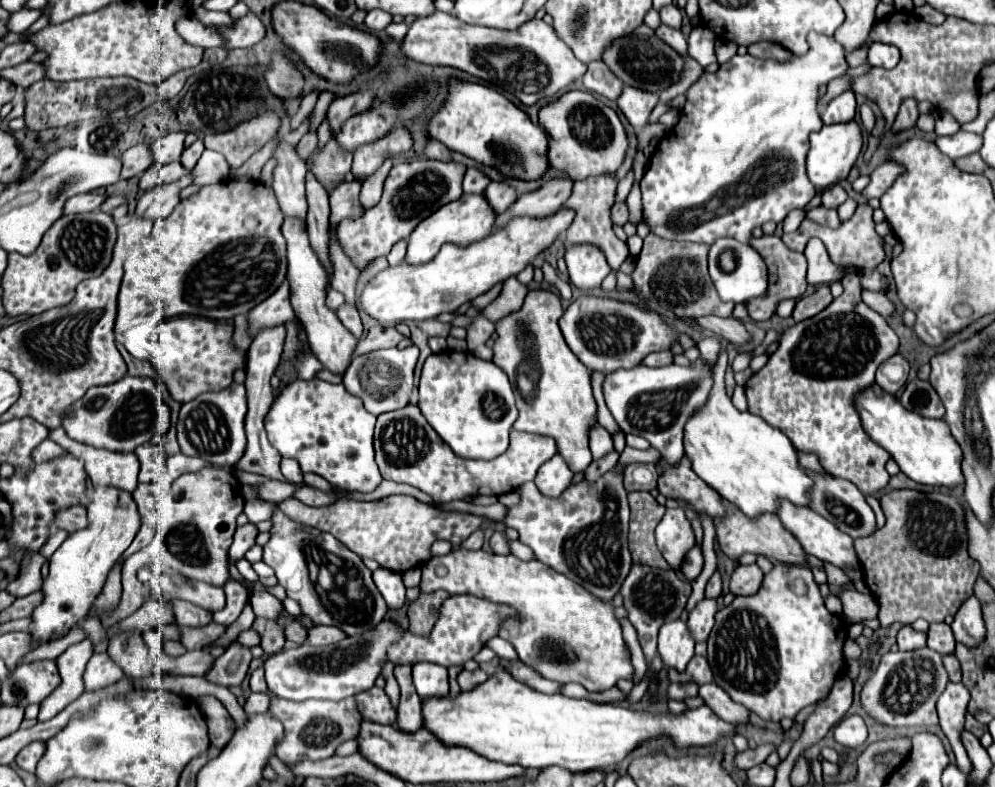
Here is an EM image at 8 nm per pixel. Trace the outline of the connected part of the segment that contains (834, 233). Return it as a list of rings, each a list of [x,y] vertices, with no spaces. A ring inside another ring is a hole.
[[[859,203],[857,209],[855,209],[855,213],[853,213],[853,217],[849,221],[845,221],[839,229],[829,229],[829,227],[823,227],[823,225],[815,225],[813,221],[805,219],[795,233],[783,235],[783,241],[793,251],[805,251],[807,241],[813,237],[817,237],[827,247],[829,257],[831,257],[833,263],[837,263],[841,267],[853,265],[857,269],[875,269],[883,261],[885,251],[883,251],[883,239],[875,233],[875,223],[873,223],[871,215],[873,215],[873,209],[867,203]]]

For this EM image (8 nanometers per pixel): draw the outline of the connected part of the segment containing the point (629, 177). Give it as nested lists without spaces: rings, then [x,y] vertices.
[[[633,168],[629,170],[625,178],[623,178],[617,185],[615,202],[625,201],[634,181]]]

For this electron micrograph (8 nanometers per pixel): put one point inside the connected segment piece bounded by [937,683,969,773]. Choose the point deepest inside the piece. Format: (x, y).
(952, 704)

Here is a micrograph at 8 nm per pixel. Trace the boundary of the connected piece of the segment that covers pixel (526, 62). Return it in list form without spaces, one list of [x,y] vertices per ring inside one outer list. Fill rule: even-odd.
[[[435,11],[433,15],[419,17],[411,23],[399,51],[407,61],[455,67],[479,77],[505,93],[515,95],[523,105],[535,105],[543,97],[557,95],[587,71],[587,65],[577,61],[565,41],[561,41],[553,27],[541,19],[531,19],[523,29],[515,29],[513,33],[501,33],[499,29],[465,25],[453,15]]]

